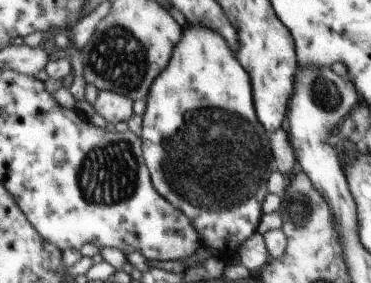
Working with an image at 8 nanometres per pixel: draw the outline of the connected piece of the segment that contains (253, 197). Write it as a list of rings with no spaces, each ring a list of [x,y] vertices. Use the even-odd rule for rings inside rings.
[[[187,22],[183,29],[182,41],[175,46],[167,71],[151,87],[151,99],[147,101],[142,122],[144,156],[158,192],[191,219],[203,245],[218,250],[217,259],[225,262],[258,232],[264,214],[263,201],[269,193],[267,183],[277,170],[273,167],[275,156],[269,132],[257,115],[250,72],[238,60],[225,36],[203,24]]]

